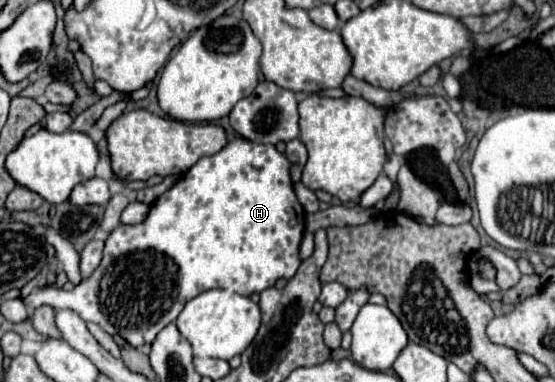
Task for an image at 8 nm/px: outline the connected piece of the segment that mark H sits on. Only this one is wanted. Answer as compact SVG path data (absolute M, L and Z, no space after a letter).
M234 137L228 141L228 145L218 151L216 155L210 155L210 157L202 157L198 159L198 163L194 167L190 167L168 191L164 191L150 207L148 211L148 217L140 223L140 225L120 225L116 231L112 231L106 239L106 247L104 247L104 259L102 263L98 265L98 269L84 281L80 283L78 287L74 287L72 291L64 291L64 289L58 289L58 287L46 287L46 289L40 289L40 291L32 291L28 297L20 297L24 301L24 305L34 311L36 307L40 305L50 305L54 309L70 309L70 311L76 311L84 321L90 321L90 323L96 323L100 325L106 333L110 335L120 335L124 337L132 347L140 347L144 343L152 343L156 333L160 329L164 329L168 323L172 323L180 311L184 309L184 305L194 299L196 295L208 291L208 289L228 289L228 291L234 291L238 295L246 295L250 297L252 293L262 293L264 289L268 287L274 287L274 283L278 279L290 279L296 269L300 267L300 257L298 257L298 247L300 247L300 241L302 241L302 233L304 233L304 209L302 205L298 203L296 199L296 193L292 189L292 181L290 181L290 161L286 159L284 153L278 153L274 145L260 145L260 143L252 143L248 139L242 139L242 137Z

